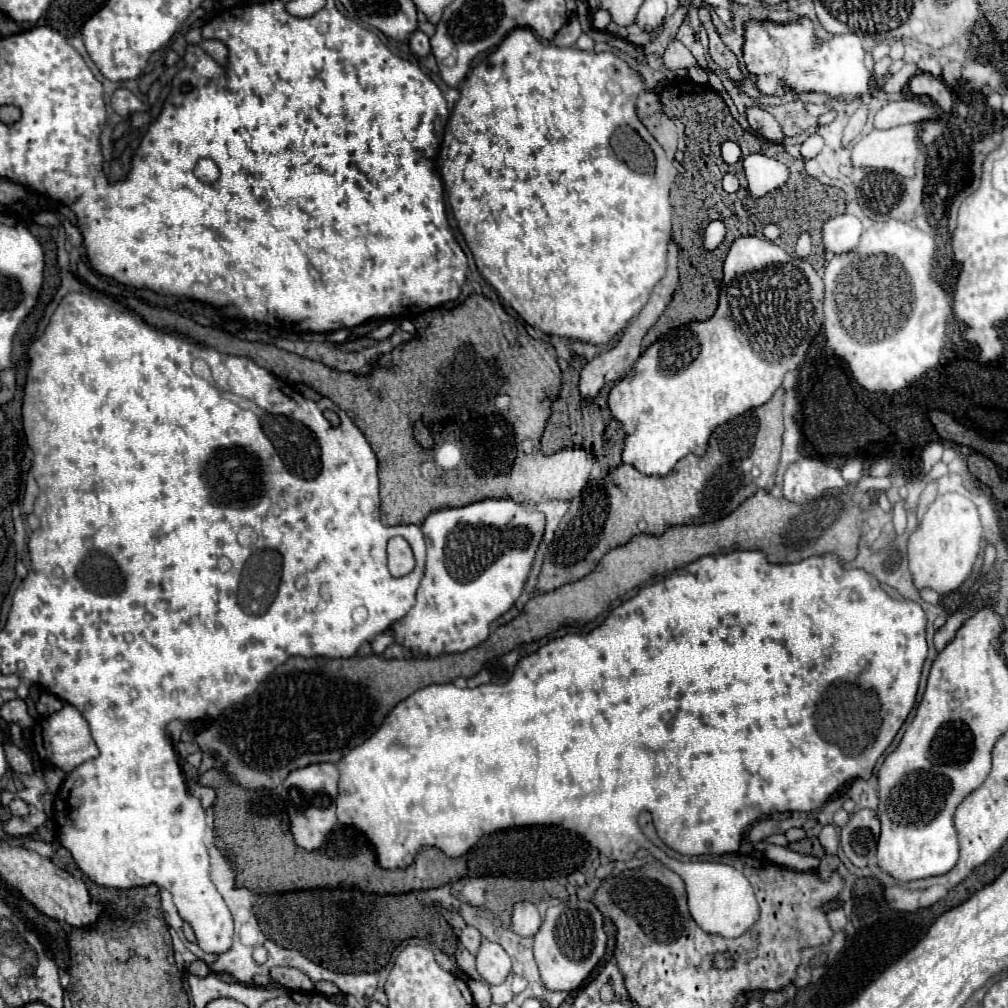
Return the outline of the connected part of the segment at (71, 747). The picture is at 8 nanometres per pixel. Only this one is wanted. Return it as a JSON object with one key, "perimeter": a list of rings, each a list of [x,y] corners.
{"perimeter":[[[66,704],[62,710],[46,717],[44,722],[43,719],[39,719],[36,726],[34,725],[32,733],[36,752],[46,755],[44,763],[60,768],[64,772],[72,772],[76,766],[84,764],[86,760],[92,760],[100,754],[92,736],[90,736],[88,722],[80,714],[80,710],[70,706],[70,704]]]}

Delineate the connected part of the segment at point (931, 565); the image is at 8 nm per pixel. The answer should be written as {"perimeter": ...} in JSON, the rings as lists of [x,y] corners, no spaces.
{"perimeter":[[[956,492],[938,496],[908,540],[908,562],[916,588],[932,588],[938,594],[948,594],[956,590],[974,568],[982,536],[984,526],[978,508],[970,498]]]}

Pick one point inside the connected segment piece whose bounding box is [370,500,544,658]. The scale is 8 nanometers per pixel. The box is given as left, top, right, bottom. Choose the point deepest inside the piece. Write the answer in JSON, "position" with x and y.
{"position":[479,556]}

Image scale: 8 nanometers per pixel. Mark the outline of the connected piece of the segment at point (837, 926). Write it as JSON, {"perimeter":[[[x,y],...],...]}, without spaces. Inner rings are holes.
{"perimeter":[[[842,908],[830,910],[830,912],[828,912],[828,922],[830,922],[832,930],[842,930],[842,928],[846,926],[846,916],[844,916],[844,910],[842,910]]]}

